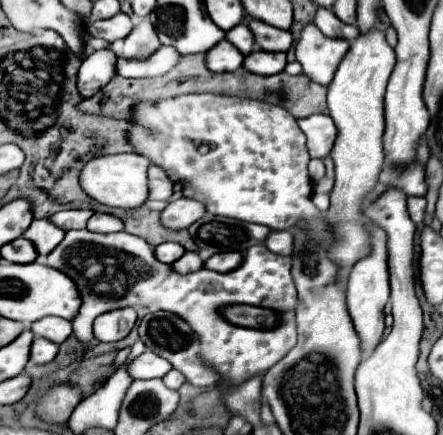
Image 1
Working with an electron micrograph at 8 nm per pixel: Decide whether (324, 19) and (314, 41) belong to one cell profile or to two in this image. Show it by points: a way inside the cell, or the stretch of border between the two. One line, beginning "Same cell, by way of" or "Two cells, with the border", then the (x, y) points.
Two cells, with the border (313, 23), (319, 28), (319, 31), (323, 35), (326, 35), (331, 39), (344, 39), (350, 42)

